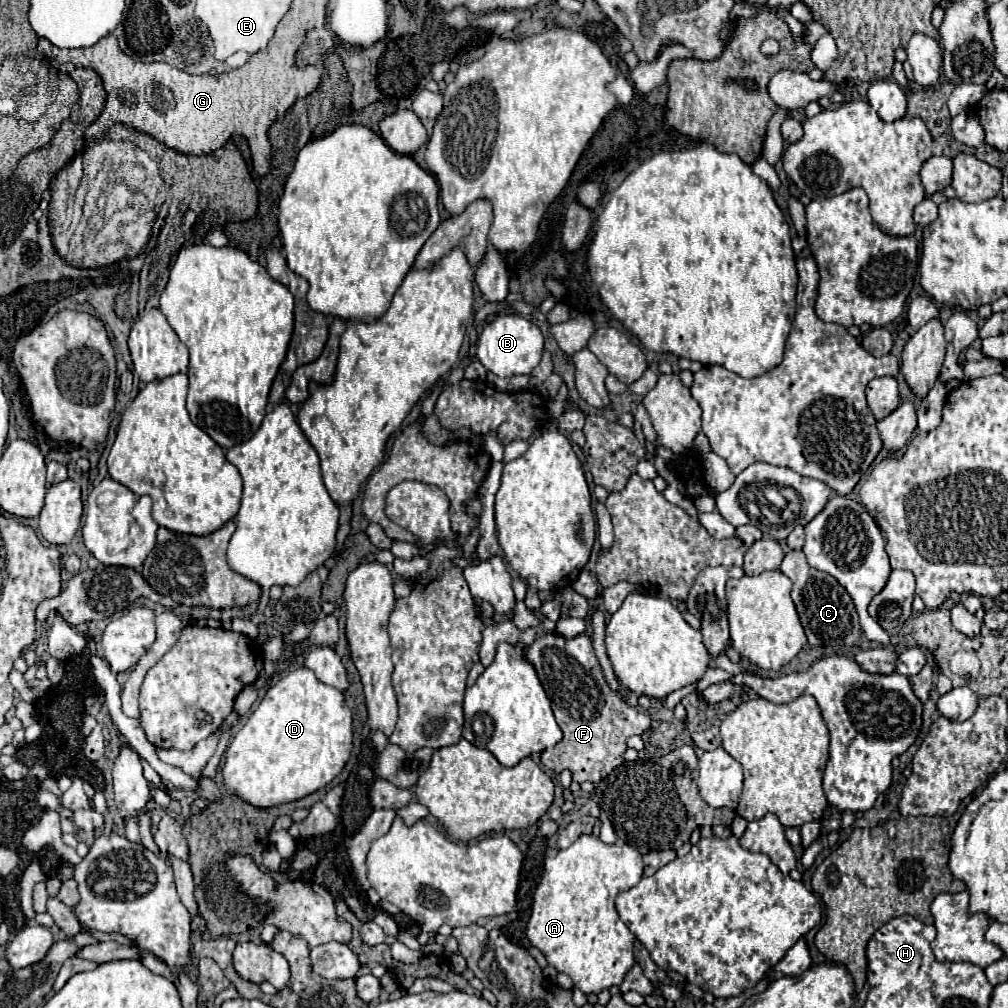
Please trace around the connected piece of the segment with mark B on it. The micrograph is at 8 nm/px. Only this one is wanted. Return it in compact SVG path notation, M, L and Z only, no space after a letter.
M505 315L493 319L491 323L485 325L477 341L477 357L481 365L501 379L531 373L539 365L541 353L543 353L543 335L539 327L521 315Z

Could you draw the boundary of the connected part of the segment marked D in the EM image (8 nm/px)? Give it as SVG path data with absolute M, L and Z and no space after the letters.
M299 667L281 677L271 689L267 689L259 707L247 719L247 723L235 733L231 745L225 751L221 773L231 793L255 807L273 807L301 799L317 789L327 787L347 765L353 749L353 717L345 705L345 697L335 687L321 683L307 667Z

